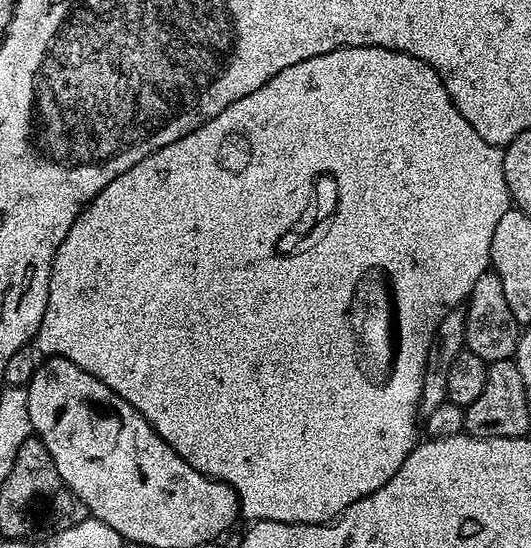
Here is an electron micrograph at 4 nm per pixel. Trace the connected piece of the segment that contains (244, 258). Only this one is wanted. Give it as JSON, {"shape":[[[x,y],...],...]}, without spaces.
{"shape":[[[342,47],[333,53],[297,61],[297,65],[289,65],[289,69],[281,69],[277,77],[265,81],[261,89],[253,89],[253,93],[241,97],[241,101],[233,101],[229,109],[221,109],[217,117],[205,121],[185,137],[161,149],[151,151],[144,159],[137,161],[137,165],[113,177],[113,181],[109,181],[109,185],[105,185],[105,189],[101,189],[101,193],[97,193],[97,197],[91,199],[90,205],[80,213],[77,221],[73,221],[73,229],[65,233],[65,241],[61,241],[53,257],[45,317],[41,317],[39,332],[35,334],[33,343],[38,347],[40,356],[68,359],[73,361],[73,365],[85,369],[85,373],[93,373],[97,381],[101,381],[106,387],[113,389],[113,393],[129,401],[129,405],[133,405],[133,409],[137,409],[137,413],[141,413],[141,417],[145,417],[145,421],[149,421],[151,428],[171,446],[174,454],[181,456],[190,467],[197,469],[202,475],[208,475],[210,479],[218,479],[220,483],[230,485],[237,493],[239,513],[244,520],[247,518],[247,521],[264,519],[282,523],[330,523],[332,519],[337,519],[346,507],[361,501],[361,497],[381,489],[381,485],[385,485],[385,481],[389,481],[393,473],[401,469],[405,457],[409,457],[416,443],[420,442],[419,398],[429,345],[445,313],[466,304],[477,277],[481,277],[491,267],[491,246],[497,221],[501,221],[501,216],[506,211],[512,210],[512,207],[511,194],[505,185],[502,150],[489,145],[489,141],[484,141],[477,133],[477,129],[473,129],[473,125],[469,125],[469,121],[461,117],[457,105],[453,105],[441,77],[433,68],[425,65],[425,61],[417,57],[393,49]]]}

